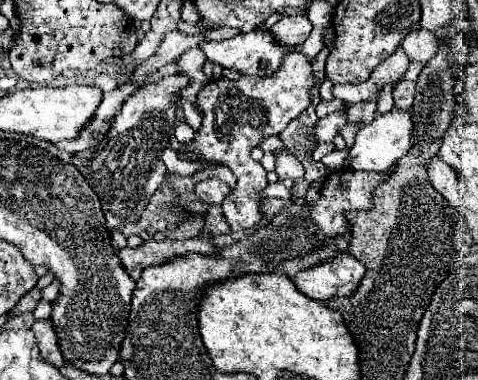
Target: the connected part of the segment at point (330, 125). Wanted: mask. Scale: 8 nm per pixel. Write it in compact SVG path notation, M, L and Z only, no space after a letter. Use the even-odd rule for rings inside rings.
M331 113L331 115L323 117L323 119L319 119L315 129L313 129L315 141L317 143L333 143L335 135L343 129L345 123L347 123L345 113Z

